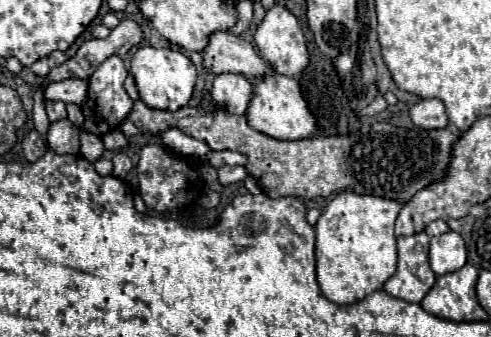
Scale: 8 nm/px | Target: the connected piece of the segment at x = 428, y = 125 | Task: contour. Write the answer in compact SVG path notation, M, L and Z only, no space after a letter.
M419 100L417 104L411 106L409 116L415 126L425 128L425 130L435 130L435 128L445 128L449 124L445 106L441 100Z

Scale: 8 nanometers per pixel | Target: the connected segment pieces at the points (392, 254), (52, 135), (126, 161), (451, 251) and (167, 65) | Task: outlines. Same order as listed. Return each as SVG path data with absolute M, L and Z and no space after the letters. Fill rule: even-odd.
M351 190L335 196L315 224L317 282L335 304L355 304L381 290L397 270L397 246L393 224L403 204L375 196L359 196Z
M59 120L51 124L47 140L49 140L49 148L57 154L79 154L77 128L69 120Z
M117 152L117 154L113 156L113 176L117 176L117 178L123 180L123 178L129 174L131 168L133 168L133 164L131 164L131 158L129 158L127 154Z
M449 230L441 236L431 238L429 264L437 276L459 270L465 264L465 260L467 260L467 248L457 232Z
M153 46L137 48L137 52L131 58L131 72L135 76L135 84L141 94L141 100L149 108L157 108L157 110L179 110L187 106L197 80L197 70L193 62L179 50L171 50L171 48L153 48Z

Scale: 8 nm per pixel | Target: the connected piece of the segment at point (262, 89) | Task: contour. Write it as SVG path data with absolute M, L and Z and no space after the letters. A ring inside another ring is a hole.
M277 72L265 76L263 80L259 80L255 84L255 94L249 104L247 120L249 120L251 128L255 128L271 138L277 138L277 140L303 140L303 138L311 138L319 132L317 118L309 110L305 98L301 94L299 82L295 78L281 76Z

